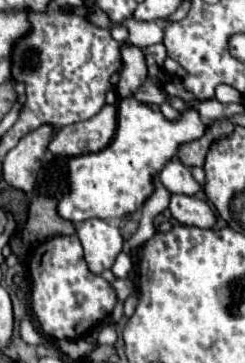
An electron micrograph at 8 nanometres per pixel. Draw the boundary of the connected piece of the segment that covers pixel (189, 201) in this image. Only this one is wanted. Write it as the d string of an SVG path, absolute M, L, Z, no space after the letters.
M171 194L169 212L175 220L179 220L185 226L211 228L215 224L215 214L209 208L209 204L201 198L195 198L195 196Z

